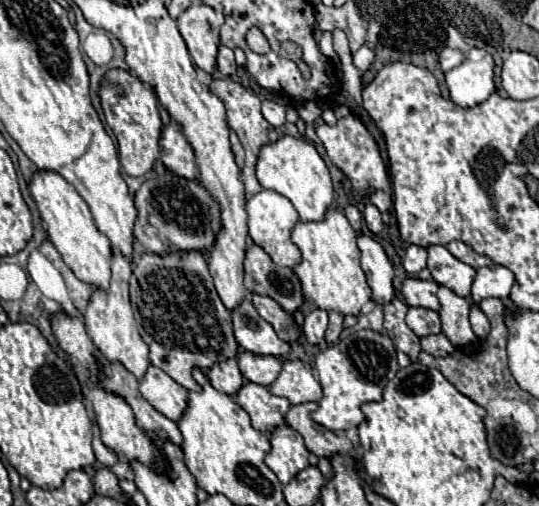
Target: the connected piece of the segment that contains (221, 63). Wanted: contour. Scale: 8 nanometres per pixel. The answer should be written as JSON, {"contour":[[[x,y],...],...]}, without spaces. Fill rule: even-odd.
{"contour":[[[226,45],[218,47],[218,71],[226,77],[234,77],[236,75],[236,61],[234,61],[234,53],[232,49],[228,49]]]}

